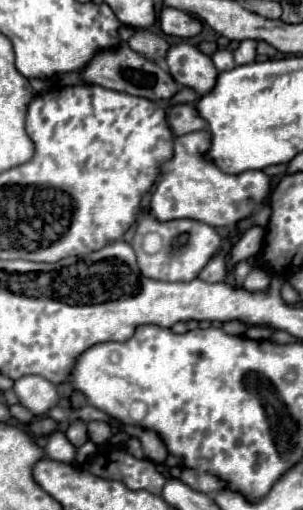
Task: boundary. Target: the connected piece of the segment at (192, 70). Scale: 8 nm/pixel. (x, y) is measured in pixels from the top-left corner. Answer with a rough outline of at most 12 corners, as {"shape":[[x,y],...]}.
{"shape":[[190,44],[168,50],[166,62],[180,86],[200,96],[216,86],[210,56]]}

